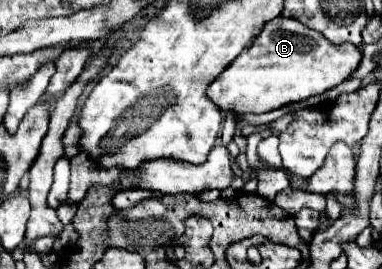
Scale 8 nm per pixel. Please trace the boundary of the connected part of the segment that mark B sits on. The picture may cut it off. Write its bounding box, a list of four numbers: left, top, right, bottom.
[207,17,361,113]

